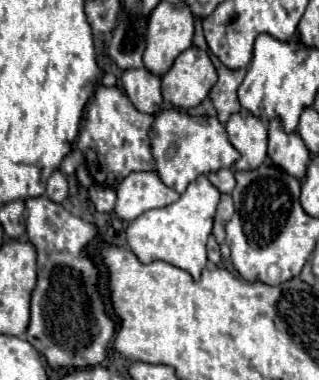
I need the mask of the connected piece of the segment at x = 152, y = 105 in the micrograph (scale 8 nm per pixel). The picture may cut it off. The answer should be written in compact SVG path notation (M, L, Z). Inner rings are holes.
M145 68L125 70L121 76L121 86L129 96L131 104L139 108L139 112L155 116L161 110L161 80L153 76Z

